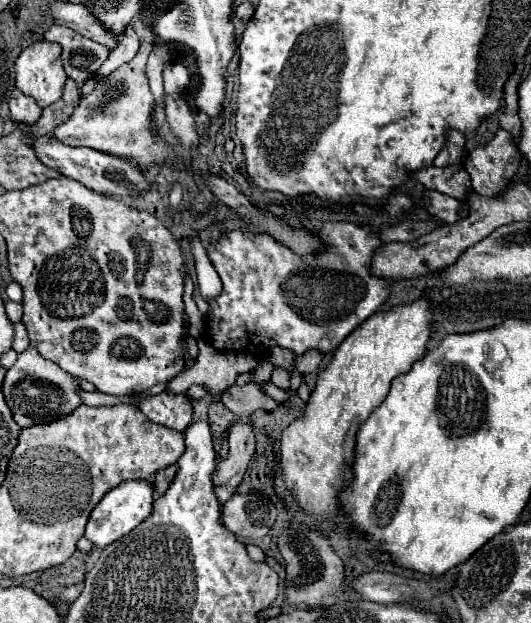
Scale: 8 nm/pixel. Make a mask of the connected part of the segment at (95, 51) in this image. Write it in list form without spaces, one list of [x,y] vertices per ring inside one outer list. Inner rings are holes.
[[[52,26],[44,34],[44,38],[62,46],[64,70],[68,78],[72,78],[76,84],[82,84],[86,78],[90,78],[110,54],[110,48],[86,36],[78,36],[78,32],[66,26]]]

